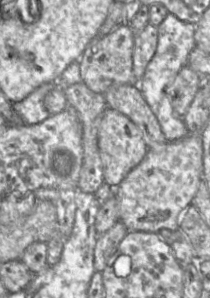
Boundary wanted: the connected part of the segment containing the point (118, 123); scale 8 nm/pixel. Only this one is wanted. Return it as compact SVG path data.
M110 107L103 112L98 125L98 147L104 182L113 188L143 160L149 149L138 127L127 116Z

